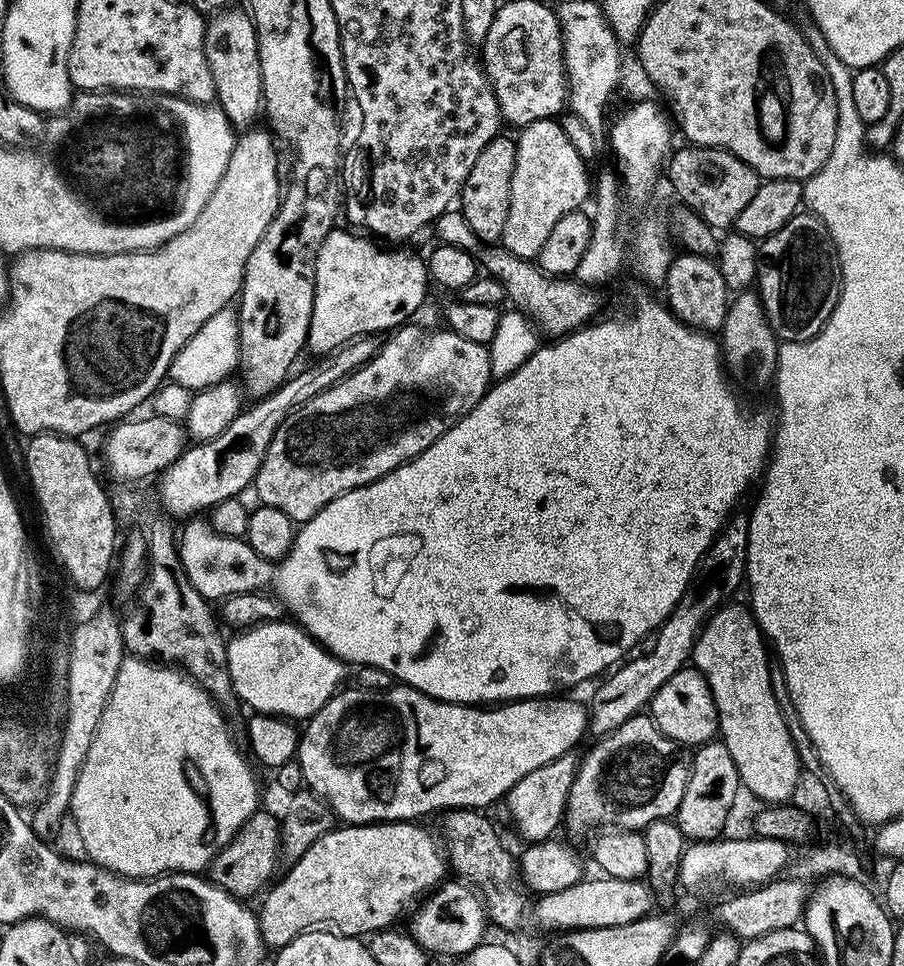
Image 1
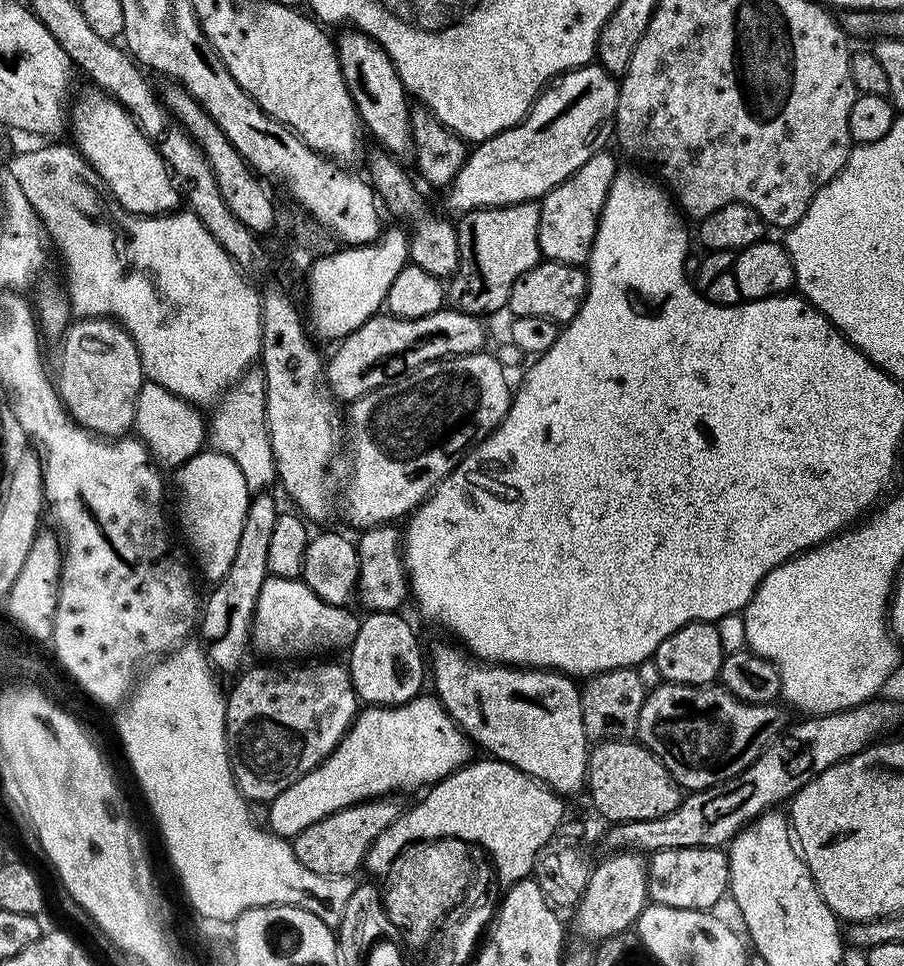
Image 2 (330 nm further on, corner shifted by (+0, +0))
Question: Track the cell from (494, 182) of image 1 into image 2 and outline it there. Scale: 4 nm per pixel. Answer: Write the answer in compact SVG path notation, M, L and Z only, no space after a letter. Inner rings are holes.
M529 202L478 208L463 213L459 219L455 230L460 255L455 273L446 284L446 300L453 309L484 318L487 312L503 309L514 281L541 263L538 246L540 206Z

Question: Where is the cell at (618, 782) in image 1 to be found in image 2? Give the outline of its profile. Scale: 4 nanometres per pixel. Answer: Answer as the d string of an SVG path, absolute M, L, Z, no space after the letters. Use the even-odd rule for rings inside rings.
M716 682L657 685L645 695L636 736L672 771L681 789L700 792L722 784L760 757L760 739L776 720L775 703L747 704Z

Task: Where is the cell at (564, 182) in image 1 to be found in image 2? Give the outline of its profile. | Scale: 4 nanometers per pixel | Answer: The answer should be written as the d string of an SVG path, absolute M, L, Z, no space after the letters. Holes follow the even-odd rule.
M605 150L594 154L590 162L583 164L573 176L549 190L539 201L538 246L544 260L553 260L569 266L587 265L606 194L618 171L616 160L610 152Z

